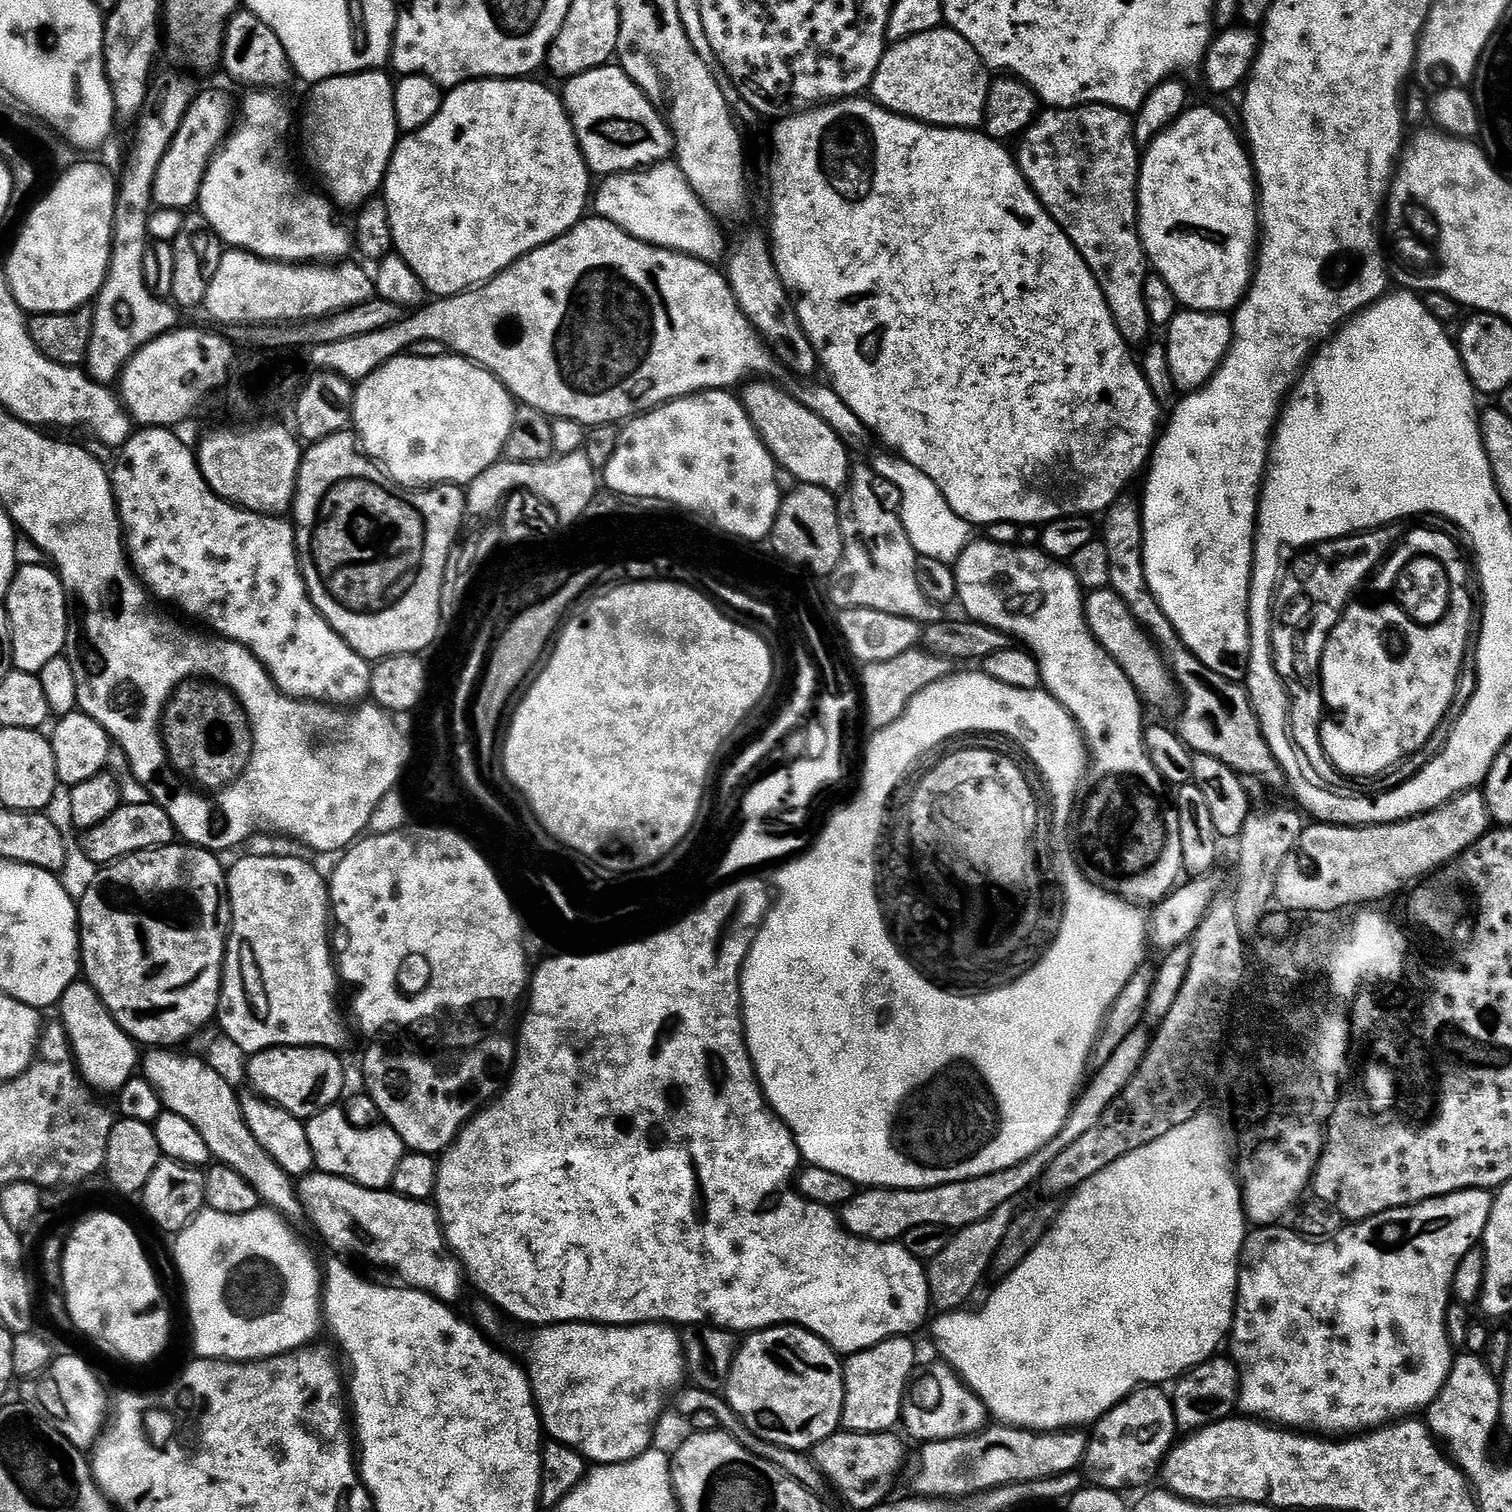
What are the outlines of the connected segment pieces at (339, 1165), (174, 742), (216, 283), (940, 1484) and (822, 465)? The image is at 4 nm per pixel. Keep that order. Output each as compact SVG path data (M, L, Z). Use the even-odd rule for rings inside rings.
M351 1124L349 1128L340 1128L340 1132L332 1132L328 1140L320 1140L320 1163L315 1169L354 1180L364 1188L383 1191L391 1185L393 1174L405 1155L404 1143L392 1127L375 1124L369 1128L356 1128Z
M181 684L164 710L162 735L169 765L181 777L184 775L193 780L200 790L223 790L229 784L235 784L252 756L252 729L248 726L248 715L236 695L220 684Z
M228 250L218 262L218 274L214 274L210 290L206 290L202 308L208 311L210 319L233 326L287 325L289 322L322 320L324 317L335 316L337 312L358 307L377 295L373 277L369 274L367 276L358 265L348 263L340 262L335 266L321 266L316 262L281 264L278 260L264 260L253 252Z
M988 1426L974 1436L925 1443L912 1472L912 1488L920 1498L969 1498L1007 1484L1050 1479L1083 1465L1089 1437L1080 1430L1029 1432L1027 1428Z
M756 378L743 385L742 401L765 446L771 452L777 465L784 468L800 484L813 484L836 494L847 485L854 467L848 461L850 450L818 414L814 414L791 391L783 392L767 379Z

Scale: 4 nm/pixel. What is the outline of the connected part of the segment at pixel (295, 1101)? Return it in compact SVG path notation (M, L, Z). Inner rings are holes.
M268 1048L257 1052L248 1064L251 1091L290 1114L312 1117L345 1095L344 1064L336 1056L335 1051L326 1048Z

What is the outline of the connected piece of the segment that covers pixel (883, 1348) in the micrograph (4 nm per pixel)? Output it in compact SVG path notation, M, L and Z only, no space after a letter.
M894 1336L890 1340L883 1340L878 1346L855 1352L853 1356L847 1357L844 1364L844 1419L842 1421L847 1431L892 1432L895 1424L901 1423L905 1393L917 1367L916 1348L911 1344L912 1342L909 1337Z

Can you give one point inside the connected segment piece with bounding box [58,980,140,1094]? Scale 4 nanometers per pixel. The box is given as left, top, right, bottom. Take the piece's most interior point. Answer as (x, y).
(106, 1057)

